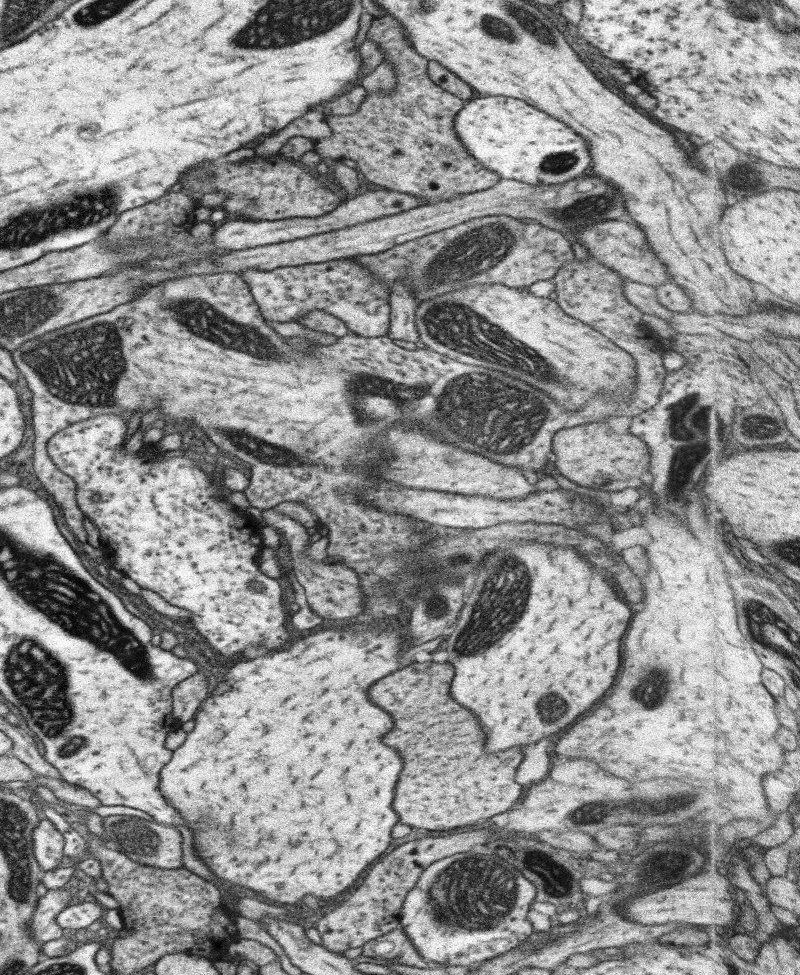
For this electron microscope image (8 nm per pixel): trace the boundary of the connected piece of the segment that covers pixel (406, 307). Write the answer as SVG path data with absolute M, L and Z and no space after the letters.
M398 280L387 296L390 306L388 316L389 328L387 334L389 339L417 342L418 334L414 325L414 311L416 304L413 302L412 292L408 291L408 284L404 280Z

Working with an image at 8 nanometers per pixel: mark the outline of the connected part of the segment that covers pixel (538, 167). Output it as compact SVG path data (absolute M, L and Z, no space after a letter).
M482 95L480 98L465 102L457 116L453 118L453 130L469 156L483 168L494 172L500 179L512 178L527 184L561 184L581 175L591 164L590 156L579 135L562 122L551 120L548 114L513 98Z

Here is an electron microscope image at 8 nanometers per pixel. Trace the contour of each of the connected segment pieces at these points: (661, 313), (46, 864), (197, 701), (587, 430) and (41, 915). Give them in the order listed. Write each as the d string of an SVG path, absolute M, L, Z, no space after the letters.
M623 279L622 295L629 304L635 306L641 313L655 315L657 318L667 320L667 322L673 316L669 310L659 306L652 286Z
M41 818L32 830L32 853L42 871L57 868L63 858L64 840L51 822Z
M195 673L188 676L171 690L172 711L169 716L175 719L177 728L194 717L195 710L202 704L202 700L207 697L207 684L203 673Z
M581 424L575 428L565 428L553 436L551 452L555 454L555 468L557 472L565 476L567 480L575 482L577 486L585 486L591 490L605 490L605 492L617 492L623 488L637 488L641 484L639 476L643 474L643 460L649 462L649 452L641 440L637 440L631 434L617 434L605 424Z
M64 887L47 890L38 898L37 904L28 920L28 936L38 944L61 937L63 928L55 922L55 915L67 906L70 890Z

